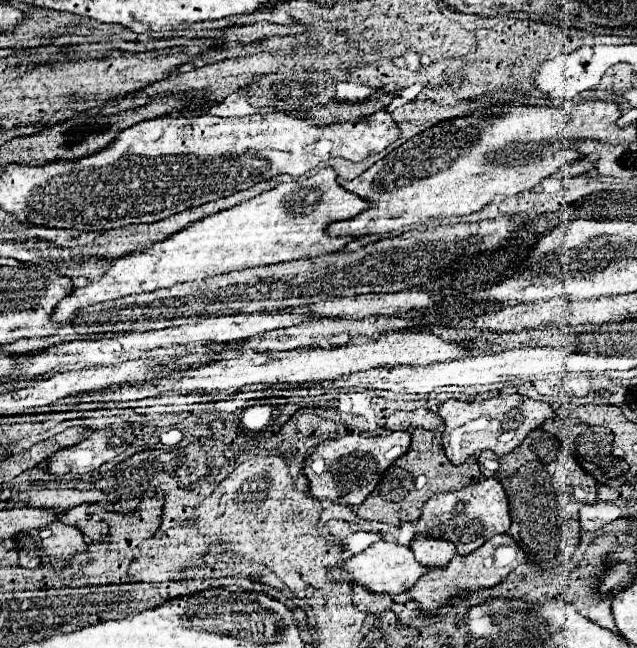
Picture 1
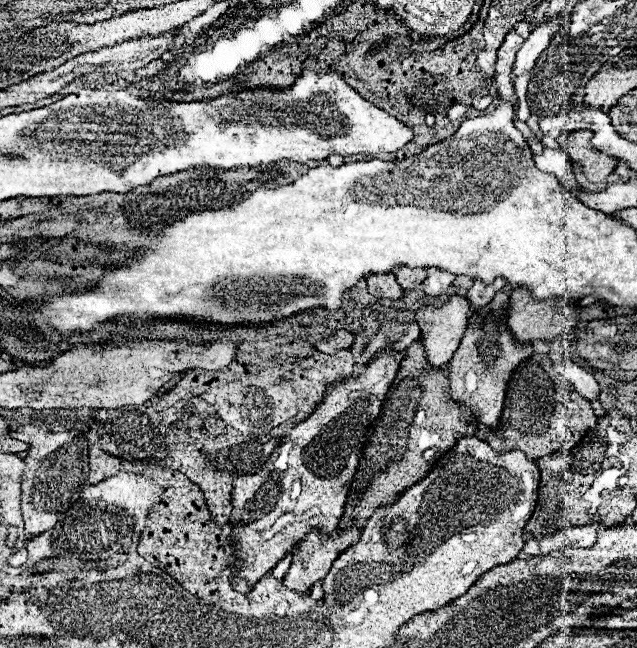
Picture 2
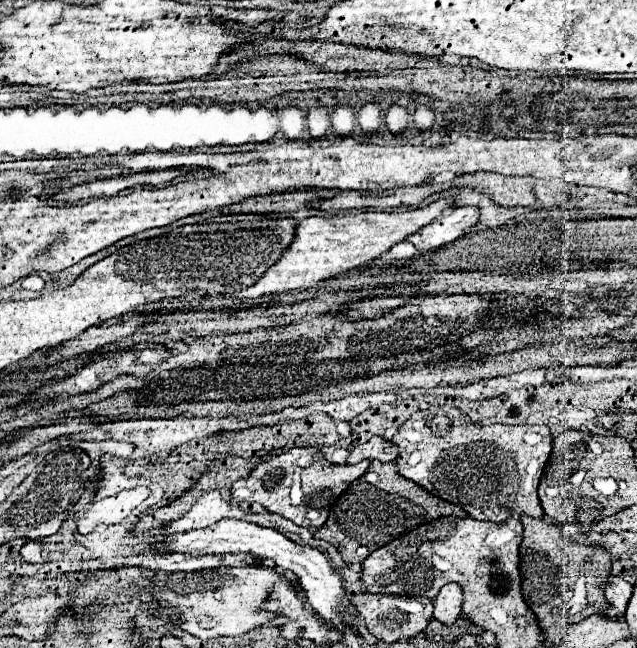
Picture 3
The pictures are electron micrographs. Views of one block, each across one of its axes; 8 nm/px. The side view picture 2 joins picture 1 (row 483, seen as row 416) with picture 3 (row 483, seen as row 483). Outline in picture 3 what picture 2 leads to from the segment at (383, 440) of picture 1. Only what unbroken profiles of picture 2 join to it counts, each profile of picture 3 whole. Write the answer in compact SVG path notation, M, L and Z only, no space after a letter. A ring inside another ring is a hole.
M290 448L278 456L272 456L258 464L248 478L234 482L232 494L246 502L258 502L268 512L280 514L292 520L298 526L306 526L318 530L326 524L328 512L334 500L350 486L350 482L358 480L370 466L370 460L362 460L358 464L332 464L324 458L318 448Z

